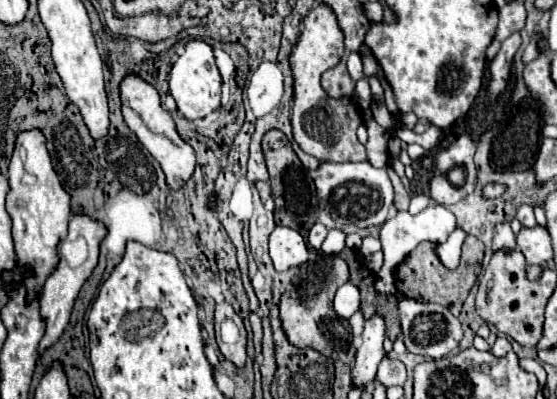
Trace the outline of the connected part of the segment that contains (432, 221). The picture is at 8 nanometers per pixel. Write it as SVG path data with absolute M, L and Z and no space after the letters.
M429 204L423 212L419 212L417 216L411 216L409 212L397 212L393 218L389 218L379 234L379 240L383 244L383 254L385 254L385 264L383 268L377 272L377 292L389 292L395 294L395 278L393 278L393 268L403 262L407 258L407 254L411 250L417 248L417 244L421 242L433 242L433 244L443 244L449 234L457 228L455 224L455 216L449 208L441 206L441 204Z

